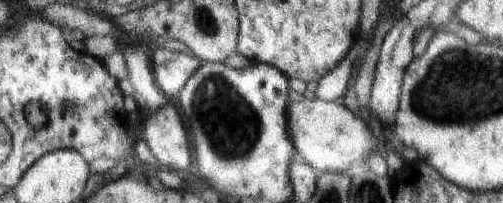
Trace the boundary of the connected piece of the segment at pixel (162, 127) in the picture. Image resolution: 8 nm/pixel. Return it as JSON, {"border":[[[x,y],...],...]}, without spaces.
{"border":[[[172,104],[142,122],[141,138],[150,146],[162,168],[188,170],[192,162],[192,140],[184,118]]]}

